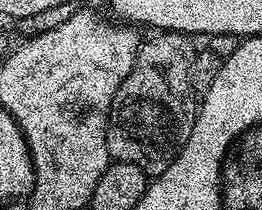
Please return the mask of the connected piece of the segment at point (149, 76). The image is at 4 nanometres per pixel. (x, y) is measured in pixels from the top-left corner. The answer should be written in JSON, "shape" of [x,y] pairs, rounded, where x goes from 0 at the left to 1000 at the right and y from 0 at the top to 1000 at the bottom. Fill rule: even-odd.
{"shape":[[[634,148],[592,167],[580,195],[550,190],[531,224],[531,257],[515,286],[515,314],[500,352],[477,376],[477,395],[462,395],[462,414],[447,433],[447,452],[424,495],[424,538],[408,552],[408,695],[416,700],[416,738],[439,767],[473,767],[477,776],[508,776],[523,795],[538,795],[538,814],[565,833],[603,833],[630,814],[630,795],[645,795],[645,776],[660,776],[668,743],[698,714],[706,681],[729,638],[729,610],[744,600],[744,562],[752,552],[752,500],[737,476],[729,433],[729,324],[744,295],[744,257],[752,219],[740,214],[733,181],[706,157],[645,157]]]}

